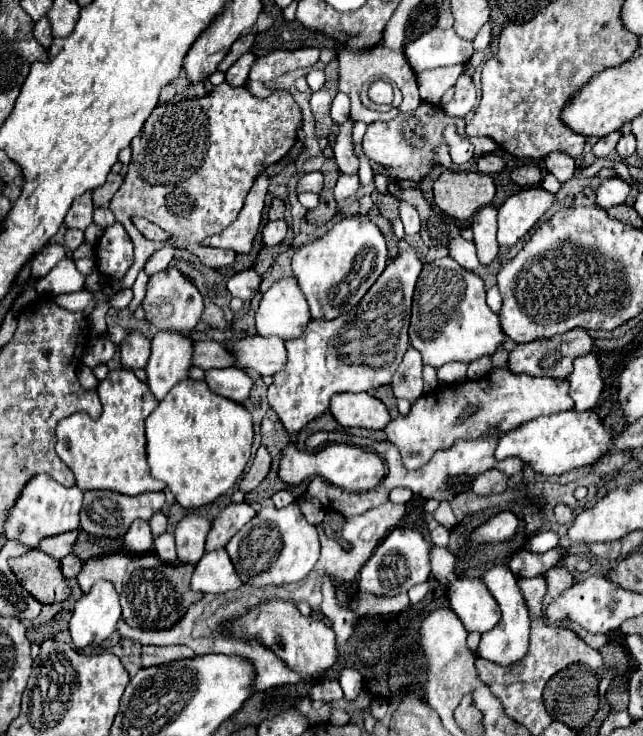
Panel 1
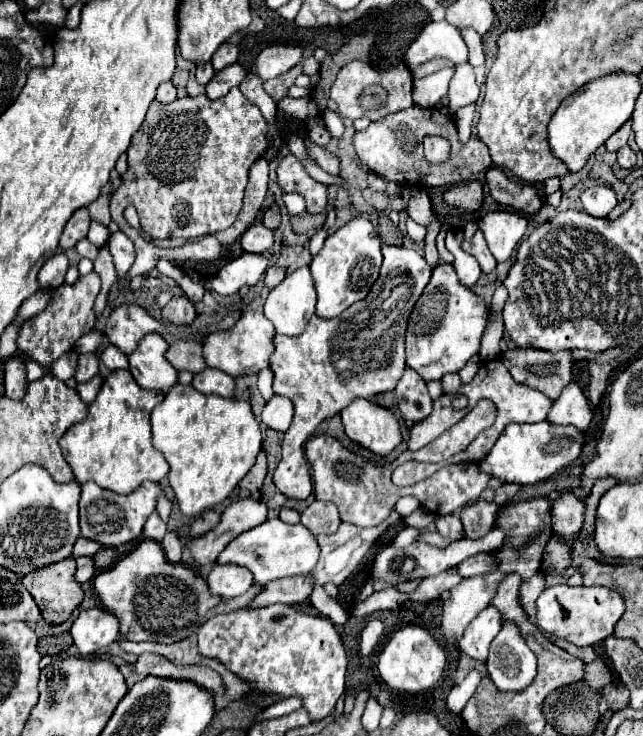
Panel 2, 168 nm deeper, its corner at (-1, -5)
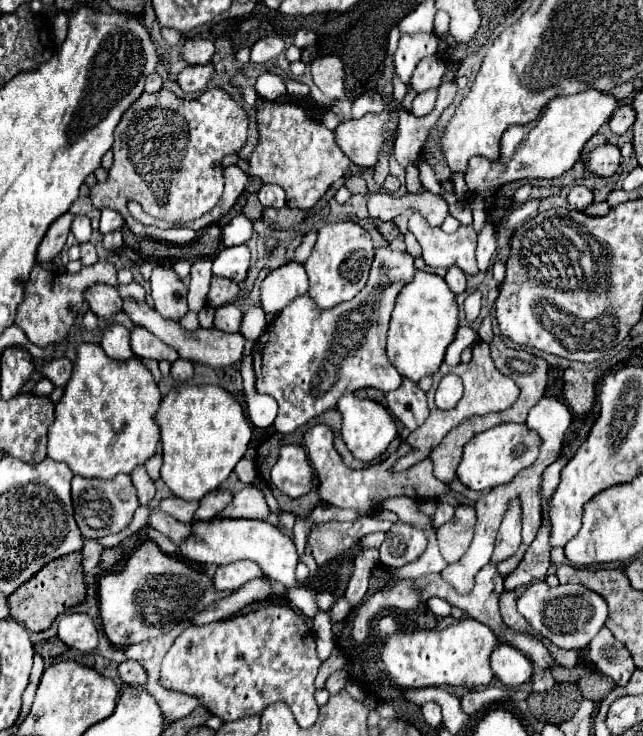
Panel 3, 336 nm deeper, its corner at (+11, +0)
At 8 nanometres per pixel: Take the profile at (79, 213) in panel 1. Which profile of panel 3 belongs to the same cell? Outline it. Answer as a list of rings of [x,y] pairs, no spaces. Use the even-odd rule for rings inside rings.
[[[66,212],[64,216],[60,216],[56,220],[56,224],[52,224],[44,236],[44,240],[40,242],[40,262],[50,262],[54,256],[58,256],[58,252],[64,248],[70,226],[72,226],[74,214]]]

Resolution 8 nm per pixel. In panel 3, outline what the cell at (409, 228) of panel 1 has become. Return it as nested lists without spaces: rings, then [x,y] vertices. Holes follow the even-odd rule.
[[[414,212],[408,220],[408,230],[416,236],[422,246],[422,258],[430,268],[458,266],[466,274],[478,274],[476,266],[476,230],[472,226],[460,226],[454,234],[432,228],[428,222]]]

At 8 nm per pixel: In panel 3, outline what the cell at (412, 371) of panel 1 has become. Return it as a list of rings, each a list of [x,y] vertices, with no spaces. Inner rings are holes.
[[[402,378],[400,388],[386,394],[392,416],[402,422],[408,430],[416,430],[428,418],[426,392],[408,378]]]

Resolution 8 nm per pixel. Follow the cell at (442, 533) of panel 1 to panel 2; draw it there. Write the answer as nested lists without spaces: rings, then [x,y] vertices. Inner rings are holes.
[[[438,515],[436,517],[436,531],[450,537],[450,539],[460,539],[460,533],[462,533],[460,517],[456,517],[456,515]]]

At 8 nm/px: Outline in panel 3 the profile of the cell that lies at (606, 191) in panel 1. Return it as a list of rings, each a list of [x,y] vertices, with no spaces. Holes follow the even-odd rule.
[[[572,186],[568,192],[568,204],[574,210],[586,210],[594,202],[594,192],[586,186]]]

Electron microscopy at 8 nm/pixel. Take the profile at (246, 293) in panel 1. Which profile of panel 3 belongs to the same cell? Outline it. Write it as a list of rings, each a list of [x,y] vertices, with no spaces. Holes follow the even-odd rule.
[[[246,244],[222,248],[212,262],[212,276],[242,282],[248,274],[248,268],[250,268],[250,248]]]

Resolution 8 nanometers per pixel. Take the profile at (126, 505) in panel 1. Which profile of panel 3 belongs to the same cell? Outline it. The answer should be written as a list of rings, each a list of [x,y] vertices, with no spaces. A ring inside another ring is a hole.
[[[120,474],[112,480],[88,480],[82,476],[74,476],[72,502],[74,502],[74,518],[84,538],[100,538],[100,536],[122,532],[132,522],[132,516],[138,508],[136,488],[130,476],[126,474]]]

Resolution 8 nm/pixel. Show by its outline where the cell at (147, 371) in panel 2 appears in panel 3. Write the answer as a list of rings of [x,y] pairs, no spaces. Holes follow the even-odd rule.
[[[110,324],[100,340],[102,350],[112,358],[112,360],[132,360],[136,354],[130,348],[130,330],[126,330],[120,324]]]

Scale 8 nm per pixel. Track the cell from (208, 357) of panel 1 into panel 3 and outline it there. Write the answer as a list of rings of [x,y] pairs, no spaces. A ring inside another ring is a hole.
[[[146,328],[132,330],[132,350],[136,352],[136,356],[144,356],[144,358],[168,360],[168,362],[178,360],[178,352],[172,346],[158,340],[156,336],[152,336],[152,332],[148,332]]]

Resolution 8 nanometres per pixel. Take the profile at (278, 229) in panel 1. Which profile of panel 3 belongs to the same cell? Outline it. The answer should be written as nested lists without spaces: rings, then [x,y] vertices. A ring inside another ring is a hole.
[[[240,214],[222,228],[222,242],[224,246],[240,246],[240,244],[246,244],[252,238],[252,234],[254,234],[252,220]]]

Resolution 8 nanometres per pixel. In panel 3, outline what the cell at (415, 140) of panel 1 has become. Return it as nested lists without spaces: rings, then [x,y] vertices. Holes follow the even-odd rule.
[[[398,112],[366,114],[360,120],[342,122],[336,130],[336,144],[360,168],[374,168],[386,140],[398,132]]]

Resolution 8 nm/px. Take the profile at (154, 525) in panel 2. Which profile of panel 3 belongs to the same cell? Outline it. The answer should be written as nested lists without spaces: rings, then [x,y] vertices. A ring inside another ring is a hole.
[[[144,466],[136,468],[136,472],[132,472],[130,476],[132,476],[132,482],[134,482],[136,490],[138,490],[138,502],[140,502],[140,506],[148,506],[150,500],[154,498],[154,484],[148,478],[148,474],[144,472]]]

